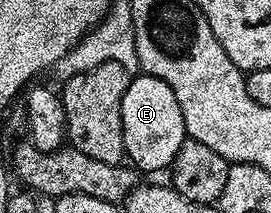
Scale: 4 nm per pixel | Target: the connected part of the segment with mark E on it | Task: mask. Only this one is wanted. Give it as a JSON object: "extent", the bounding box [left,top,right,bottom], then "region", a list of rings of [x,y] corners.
{"extent":[123,73,186,165],"region":[[[144,73],[130,78],[127,93],[123,93],[123,141],[128,162],[138,165],[144,159],[162,159],[165,165],[172,164],[186,137],[183,109],[179,109],[171,85]]]}

